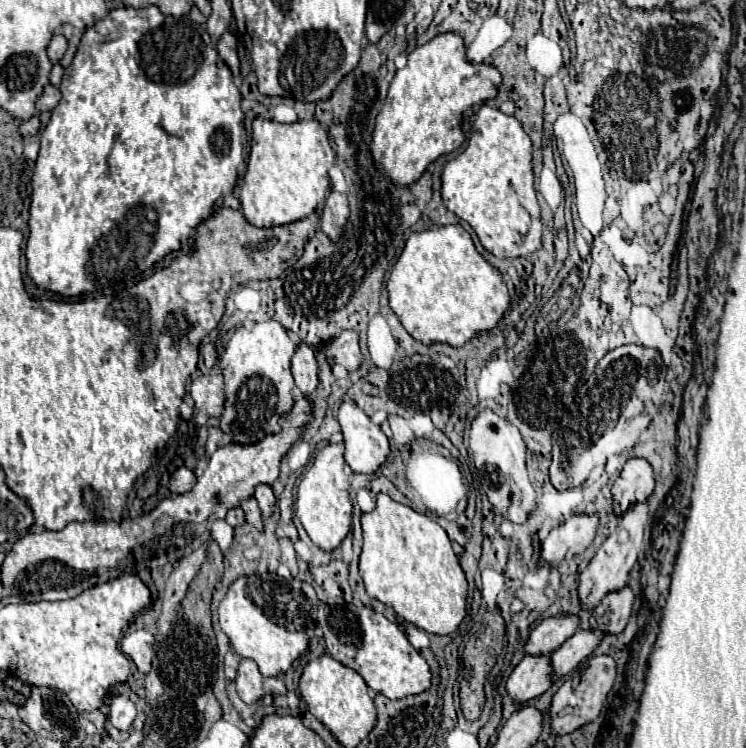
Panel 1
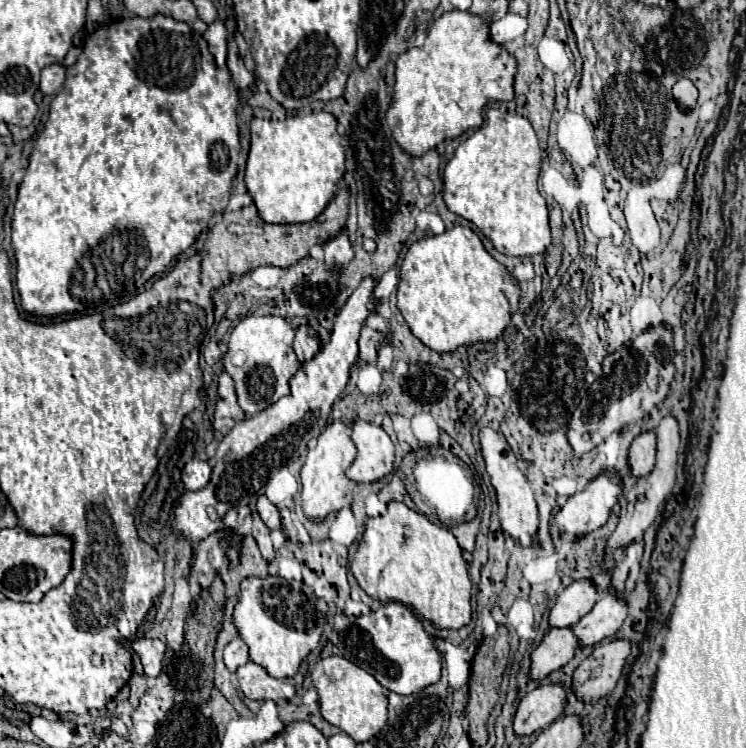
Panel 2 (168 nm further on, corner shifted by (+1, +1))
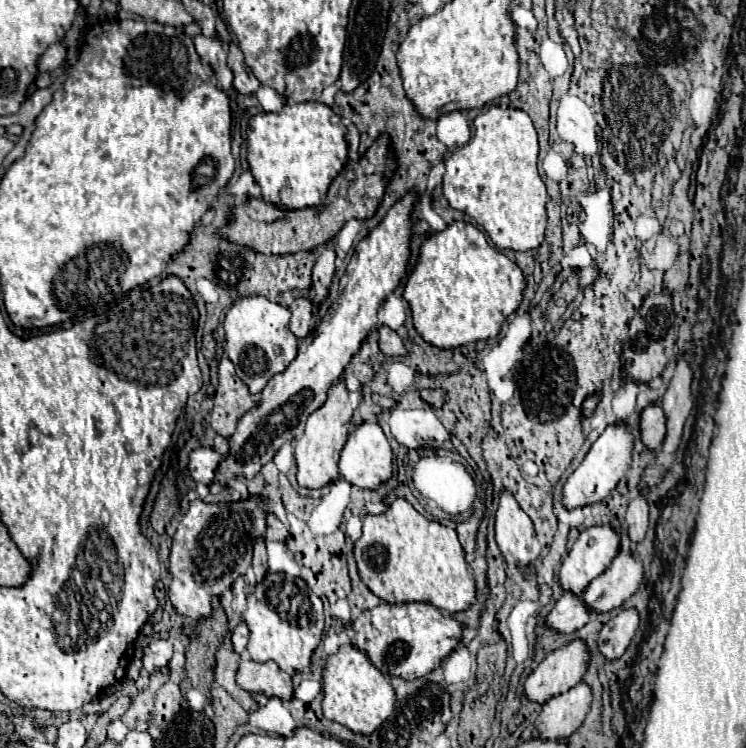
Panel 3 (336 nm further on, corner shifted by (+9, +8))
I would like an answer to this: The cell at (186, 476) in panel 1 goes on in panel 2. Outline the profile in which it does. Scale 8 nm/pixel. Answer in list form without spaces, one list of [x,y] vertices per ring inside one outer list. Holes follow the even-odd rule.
[[[192,459],[184,471],[182,471],[182,481],[186,485],[186,489],[190,491],[198,491],[200,487],[208,485],[208,479],[212,475],[212,467],[208,465],[208,461],[200,461],[200,459]]]

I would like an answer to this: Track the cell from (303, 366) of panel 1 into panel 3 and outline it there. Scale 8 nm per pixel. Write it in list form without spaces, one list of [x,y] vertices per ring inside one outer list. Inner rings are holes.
[[[298,298],[290,306],[290,312],[292,312],[290,330],[298,340],[306,338],[306,334],[312,330],[312,308],[313,305],[306,298]]]

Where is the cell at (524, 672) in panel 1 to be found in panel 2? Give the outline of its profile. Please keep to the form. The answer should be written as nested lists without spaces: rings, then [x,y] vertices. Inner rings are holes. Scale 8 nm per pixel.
[[[552,627],[532,653],[530,679],[540,681],[554,669],[564,667],[578,649],[580,641],[576,639],[572,627]]]

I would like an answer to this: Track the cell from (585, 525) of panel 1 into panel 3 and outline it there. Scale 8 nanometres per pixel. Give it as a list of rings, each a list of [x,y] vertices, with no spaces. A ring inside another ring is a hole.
[[[620,422],[608,426],[600,434],[600,438],[592,444],[592,448],[586,454],[586,458],[582,460],[582,464],[564,482],[560,504],[566,510],[576,510],[576,508],[584,508],[588,504],[602,502],[616,488],[616,484],[620,482],[620,478],[628,470],[630,454],[632,454],[632,436],[628,432],[628,426],[620,424]]]

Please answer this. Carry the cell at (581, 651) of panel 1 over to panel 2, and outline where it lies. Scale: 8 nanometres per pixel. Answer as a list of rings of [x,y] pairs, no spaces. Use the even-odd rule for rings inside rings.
[[[608,591],[590,613],[586,613],[572,629],[582,647],[596,645],[604,637],[614,635],[628,615],[628,603],[614,591]]]

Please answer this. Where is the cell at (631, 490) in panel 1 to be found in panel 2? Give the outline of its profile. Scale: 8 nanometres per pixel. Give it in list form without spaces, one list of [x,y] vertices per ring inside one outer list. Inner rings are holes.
[[[644,431],[632,441],[630,469],[636,477],[644,477],[652,471],[654,463],[656,463],[656,433]]]

